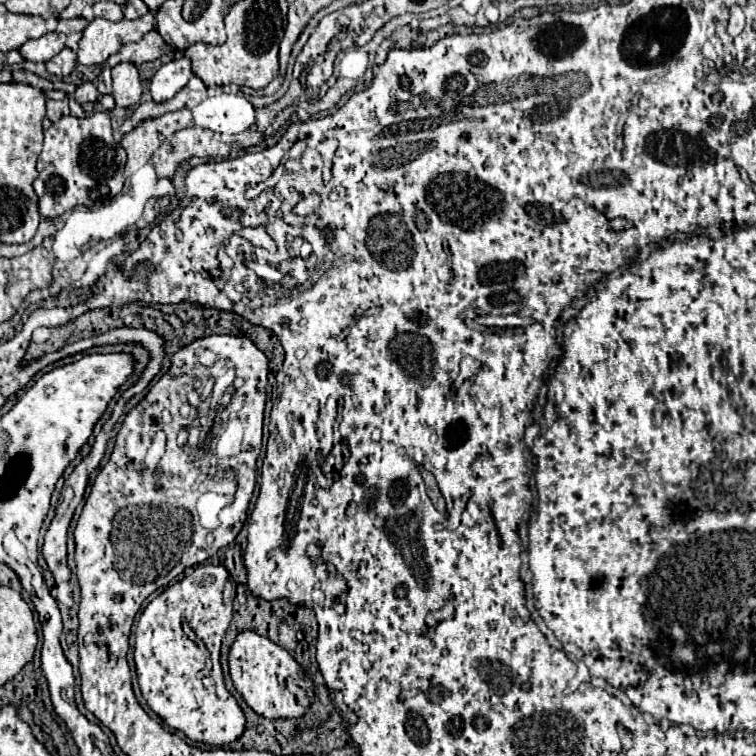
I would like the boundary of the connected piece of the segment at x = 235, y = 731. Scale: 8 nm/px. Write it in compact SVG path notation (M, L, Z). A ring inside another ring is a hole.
M221 565L195 567L145 607L135 631L135 667L143 699L169 727L211 747L225 747L245 731L245 715L227 691L221 671L222 639L233 617L233 601L227 597L235 593L229 593L229 583L231 577ZM183 629L191 631L197 643ZM197 645L207 647L210 658L220 650L220 663L215 659L215 667L209 667Z

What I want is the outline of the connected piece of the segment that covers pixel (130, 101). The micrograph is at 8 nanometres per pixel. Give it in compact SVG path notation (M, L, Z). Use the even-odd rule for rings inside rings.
M119 63L113 69L113 97L121 107L131 107L141 99L143 85L139 81L139 69L133 63Z

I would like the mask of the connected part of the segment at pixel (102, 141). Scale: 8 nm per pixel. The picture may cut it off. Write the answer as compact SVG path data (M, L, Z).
M93 113L89 117L73 117L65 115L59 121L55 121L47 131L45 131L45 141L43 141L43 151L37 159L37 171L39 177L35 179L33 187L35 193L39 195L39 213L43 217L59 217L65 211L85 205L85 207L103 207L109 203L111 197L115 197L121 187L123 187L123 167L125 167L125 151L123 147L113 139L111 133L111 123L107 113Z

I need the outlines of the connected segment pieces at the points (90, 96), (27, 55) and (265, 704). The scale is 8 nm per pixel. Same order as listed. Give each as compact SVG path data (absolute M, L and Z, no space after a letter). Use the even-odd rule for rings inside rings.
M85 81L83 85L79 85L77 87L77 91L75 91L75 101L77 103L87 103L87 101L91 101L91 103L95 103L99 97L101 97L101 93L99 93L99 89L95 87L95 83L91 83L91 81Z
M47 33L41 39L31 39L19 47L19 53L25 61L47 61L55 57L65 47L63 33Z
M253 631L239 633L229 653L229 673L235 691L255 713L267 719L301 719L307 713L307 707L301 705L295 691L289 691L287 685L287 679L291 679L293 673L301 673L299 663L267 637L261 637Z

